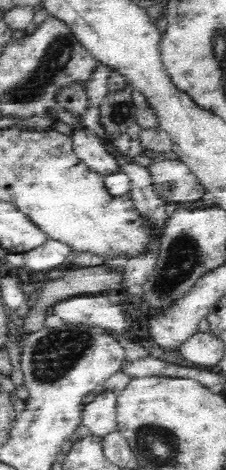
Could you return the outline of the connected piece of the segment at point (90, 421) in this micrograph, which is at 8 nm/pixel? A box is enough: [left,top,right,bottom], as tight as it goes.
[81,391,117,437]

